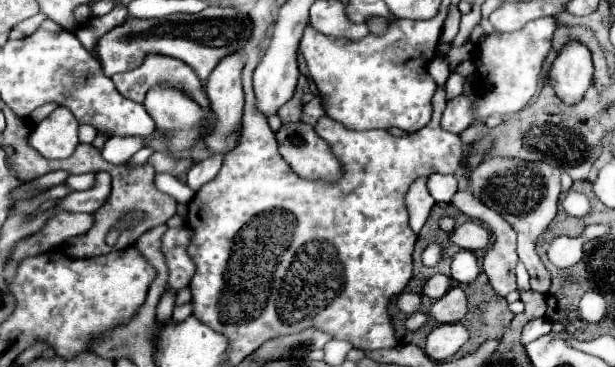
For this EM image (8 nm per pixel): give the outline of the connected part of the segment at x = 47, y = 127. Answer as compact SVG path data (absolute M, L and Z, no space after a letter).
M56 108L46 120L36 124L28 144L44 158L68 158L79 144L78 129L76 118L68 110Z

